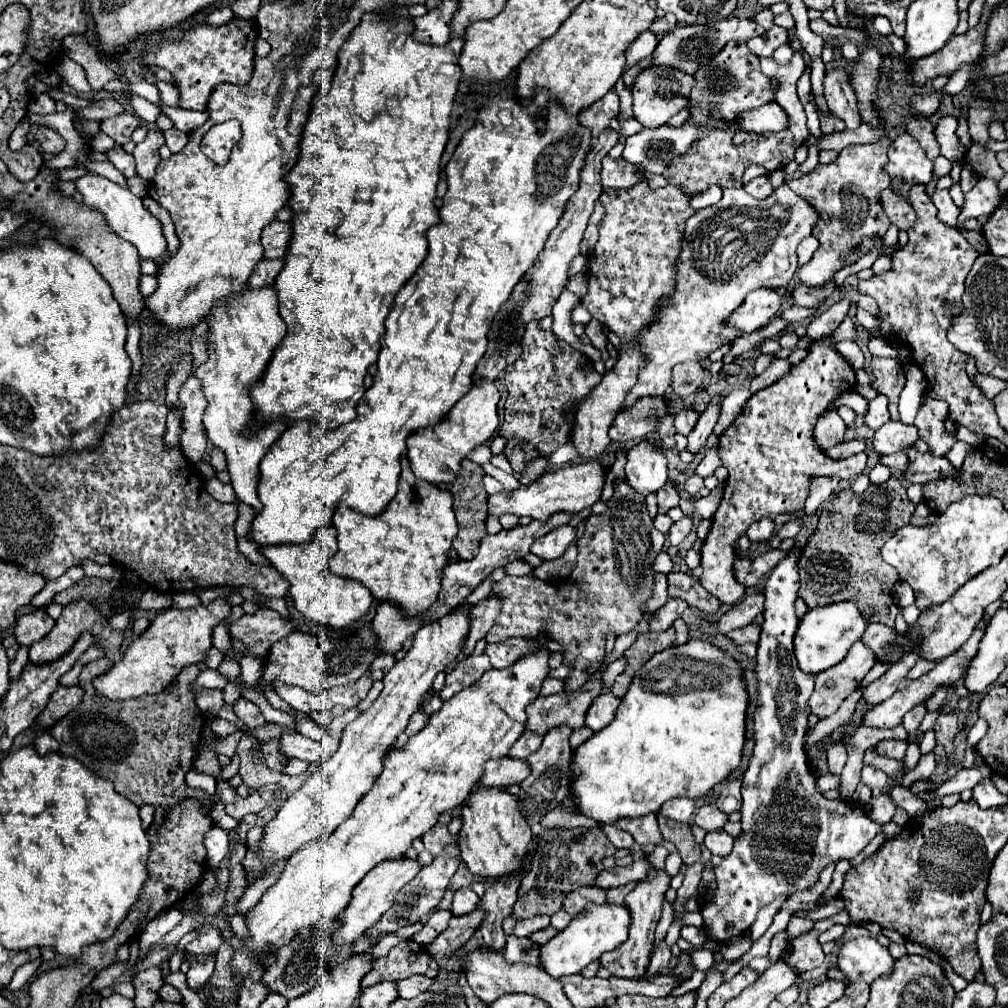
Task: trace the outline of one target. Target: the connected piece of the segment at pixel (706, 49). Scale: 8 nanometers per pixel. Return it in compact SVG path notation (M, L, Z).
M729 17L729 19L721 19L721 21L715 21L715 23L707 23L707 25L689 25L689 27L677 27L673 31L669 31L657 45L657 49L653 51L651 55L651 61L649 57L643 59L639 65L631 67L629 71L625 71L623 79L625 79L625 85L631 87L633 79L637 77L639 69L643 67L649 67L649 65L675 65L675 69L681 69L689 75L695 73L695 69L699 69L701 65L705 65L705 61L709 61L709 57L713 57L715 53L721 51L721 47L729 41L729 39L741 39L741 41L749 41L751 37L757 37L757 35L763 35L765 29L759 27L753 19L735 19L735 17Z

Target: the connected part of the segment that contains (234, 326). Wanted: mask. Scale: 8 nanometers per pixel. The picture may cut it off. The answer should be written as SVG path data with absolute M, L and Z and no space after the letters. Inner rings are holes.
M247 287L241 295L225 303L217 303L213 315L209 317L209 361L199 365L193 375L203 383L203 393L209 403L203 425L207 437L215 447L223 449L227 457L227 471L231 475L231 485L237 499L253 507L255 513L261 511L261 501L257 497L259 483L259 463L271 443L287 429L287 417L273 419L269 423L257 423L255 405L251 401L251 387L261 379L265 367L269 365L275 347L283 341L287 327L277 311L275 289L251 289ZM251 431L251 433L247 433Z

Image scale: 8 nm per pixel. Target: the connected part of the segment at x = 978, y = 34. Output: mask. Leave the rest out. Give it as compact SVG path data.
M985 7L977 27L969 29L965 35L953 35L945 49L941 49L941 53L925 57L925 61L917 61L917 69L913 69L911 73L913 81L917 85L923 85L929 79L953 73L953 69L957 69L963 63L975 63L983 53L987 23L993 11L993 7Z

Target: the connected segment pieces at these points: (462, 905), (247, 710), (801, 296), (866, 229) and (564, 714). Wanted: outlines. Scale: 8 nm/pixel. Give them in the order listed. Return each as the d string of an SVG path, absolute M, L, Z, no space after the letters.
M461 887L459 891L455 891L451 913L455 917L467 915L467 913L471 913L477 907L477 901L479 901L479 897L477 897L477 893L471 887Z
M243 697L235 702L233 710L237 718L245 723L249 729L258 728L259 725L265 723L265 719L263 719L261 711L255 707L255 703L247 701L246 699L243 699Z
M829 281L829 285L823 285L821 289L809 289L805 285L797 285L797 289L791 293L793 305L801 305L801 307L813 307L821 301L825 301L831 293L835 291L835 283Z
M885 135L877 143L867 145L849 145L845 147L839 157L829 165L817 165L813 173L801 177L801 179L789 179L787 185L803 197L819 215L819 221L813 225L813 235L819 239L819 249L815 251L813 259L799 269L799 277L833 277L839 269L857 263L861 253L857 253L857 247L863 237L883 237L889 229L889 219L885 217L881 205L879 205L879 193L889 187L889 175L885 173L885 161L887 161L887 149L891 145L891 137Z
M589 679L583 687L573 693L557 693L549 697L539 697L527 709L527 731L545 735L553 727L575 727L585 725L585 713L591 701L603 693L603 679Z

